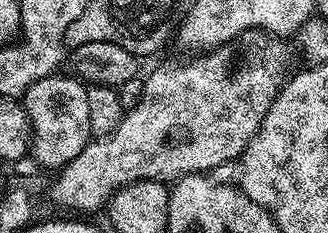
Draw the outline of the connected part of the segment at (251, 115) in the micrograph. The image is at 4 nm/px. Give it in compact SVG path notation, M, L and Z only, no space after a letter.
M246 30L240 36L236 36L231 42L223 42L220 46L215 46L213 50L207 50L199 53L197 56L190 56L187 62L170 62L167 66L158 66L150 75L145 75L142 84L142 95L140 100L131 110L125 111L120 120L120 124L116 128L116 132L112 132L106 138L94 138L86 145L84 152L80 152L80 156L76 156L76 160L72 160L57 173L54 183L50 186L50 198L58 206L63 206L66 210L75 210L75 215L90 216L86 214L94 214L98 209L105 207L109 203L110 198L120 188L124 188L133 182L143 182L144 180L152 180L153 182L173 183L179 178L183 178L186 174L201 174L203 172L214 172L217 166L222 166L225 162L241 159L246 146L252 140L252 136L256 136L256 132L260 128L260 124L264 120L264 116L268 112L268 108L274 103L274 97L278 95L284 83L287 81L288 73L286 69L290 66L290 50L286 47L287 43L283 39L275 38L273 34L267 34L265 30Z

